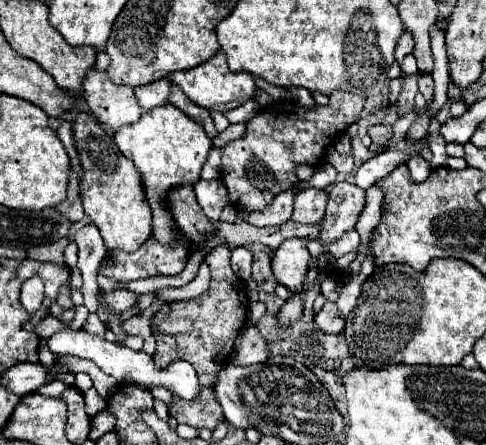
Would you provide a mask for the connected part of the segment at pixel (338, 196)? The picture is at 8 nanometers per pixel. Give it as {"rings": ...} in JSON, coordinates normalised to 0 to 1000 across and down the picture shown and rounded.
{"rings":[[[693,409],[677,431],[677,458],[660,499],[656,544],[681,548],[706,521],[730,512],[735,490],[751,463],[751,427],[718,409]]]}

